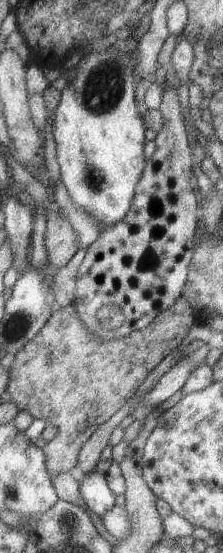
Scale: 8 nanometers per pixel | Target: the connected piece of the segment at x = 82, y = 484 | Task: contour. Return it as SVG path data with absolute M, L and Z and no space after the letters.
M95 469L82 476L78 483L79 496L84 499L89 511L101 517L112 508L115 494L108 488L104 473Z

